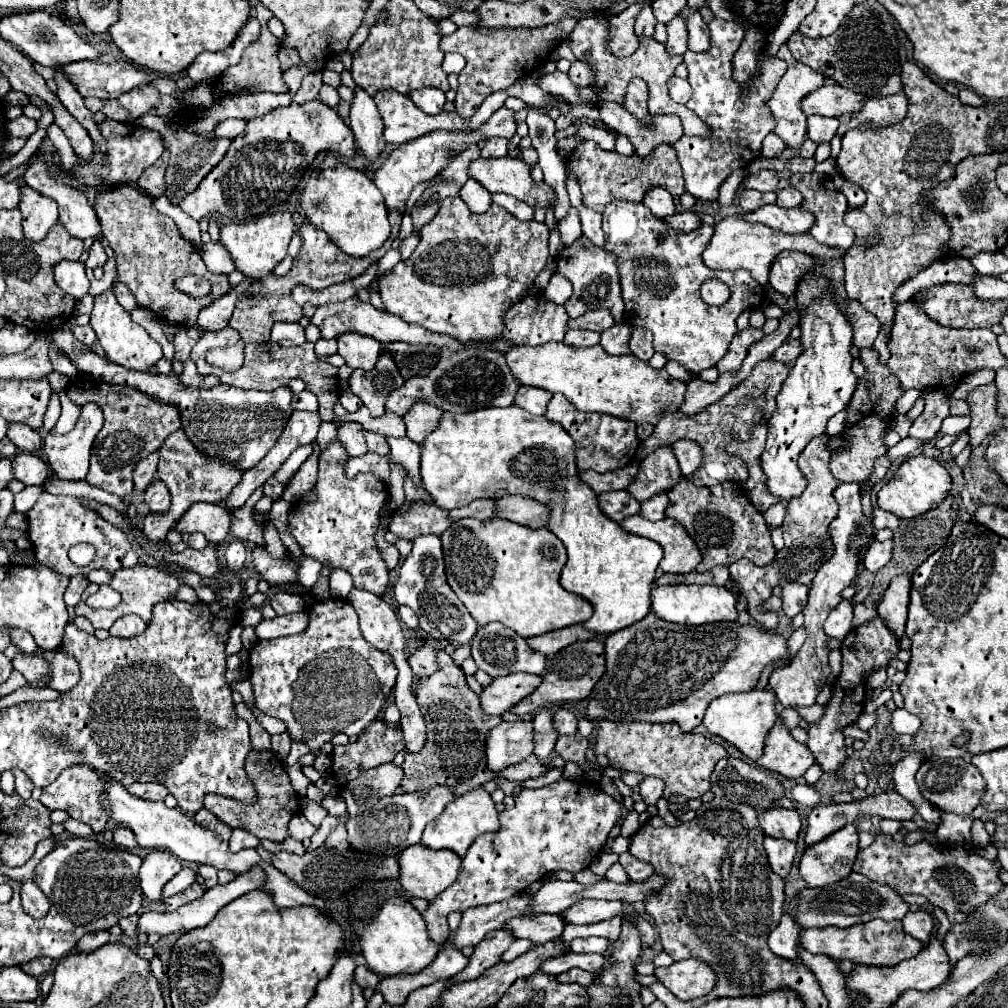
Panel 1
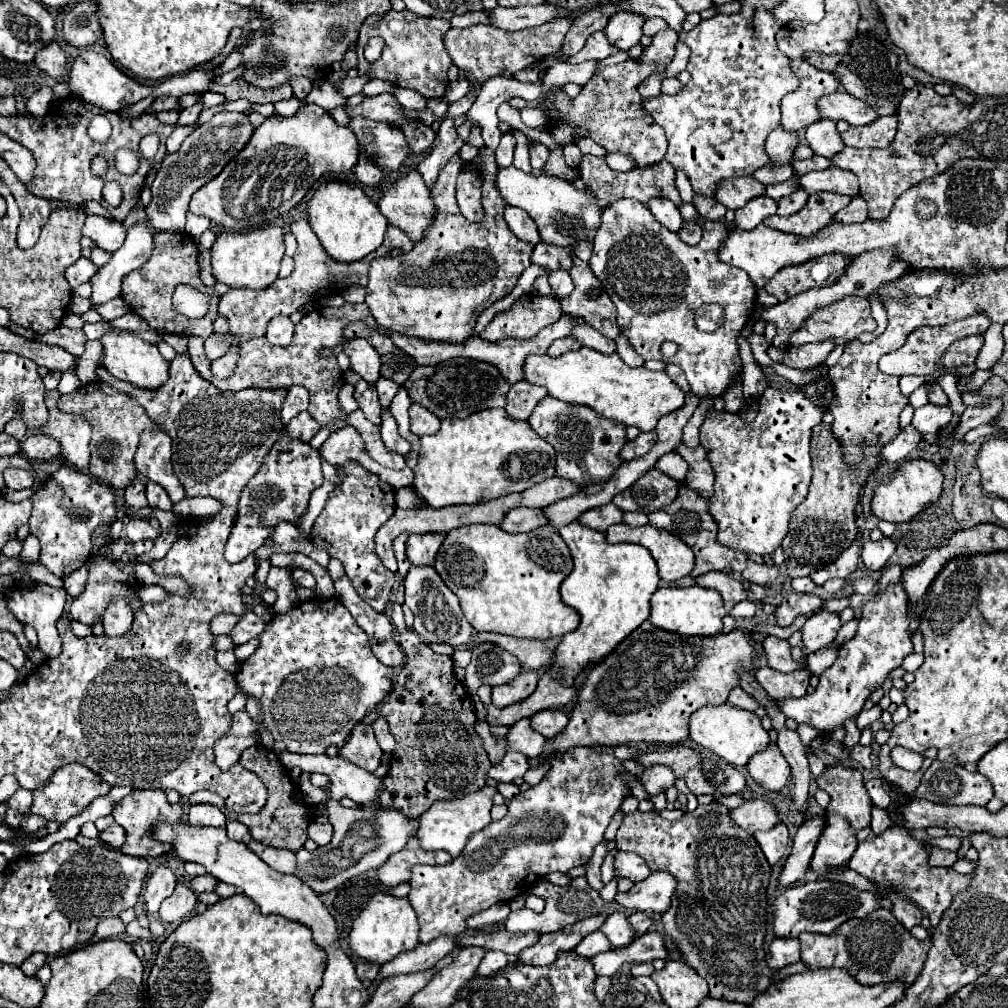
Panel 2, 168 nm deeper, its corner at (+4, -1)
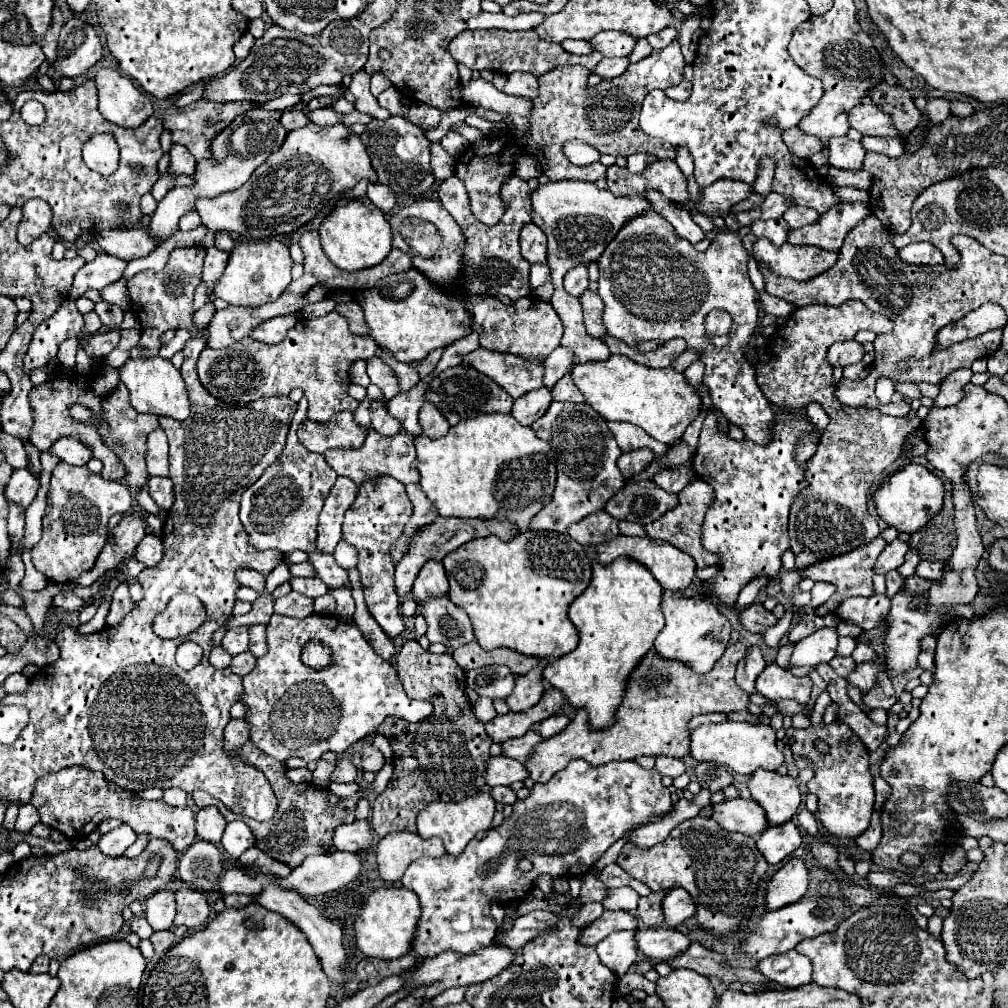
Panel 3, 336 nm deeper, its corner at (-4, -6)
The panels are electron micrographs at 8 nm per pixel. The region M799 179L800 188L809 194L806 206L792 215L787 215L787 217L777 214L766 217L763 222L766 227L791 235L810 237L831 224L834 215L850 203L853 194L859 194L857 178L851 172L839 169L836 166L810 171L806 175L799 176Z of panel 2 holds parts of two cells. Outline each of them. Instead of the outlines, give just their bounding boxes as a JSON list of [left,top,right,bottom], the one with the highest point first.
[[799,166,859,195],[763,191,850,237]]

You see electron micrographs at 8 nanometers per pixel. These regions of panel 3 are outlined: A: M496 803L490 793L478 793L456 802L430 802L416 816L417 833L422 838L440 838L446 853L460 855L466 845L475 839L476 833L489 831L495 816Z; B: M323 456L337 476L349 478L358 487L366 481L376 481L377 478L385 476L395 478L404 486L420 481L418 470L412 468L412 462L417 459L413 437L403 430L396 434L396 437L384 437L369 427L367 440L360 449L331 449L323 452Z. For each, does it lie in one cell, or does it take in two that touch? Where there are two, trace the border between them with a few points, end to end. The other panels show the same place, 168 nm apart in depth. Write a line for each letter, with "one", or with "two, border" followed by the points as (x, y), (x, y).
A: one
B: one

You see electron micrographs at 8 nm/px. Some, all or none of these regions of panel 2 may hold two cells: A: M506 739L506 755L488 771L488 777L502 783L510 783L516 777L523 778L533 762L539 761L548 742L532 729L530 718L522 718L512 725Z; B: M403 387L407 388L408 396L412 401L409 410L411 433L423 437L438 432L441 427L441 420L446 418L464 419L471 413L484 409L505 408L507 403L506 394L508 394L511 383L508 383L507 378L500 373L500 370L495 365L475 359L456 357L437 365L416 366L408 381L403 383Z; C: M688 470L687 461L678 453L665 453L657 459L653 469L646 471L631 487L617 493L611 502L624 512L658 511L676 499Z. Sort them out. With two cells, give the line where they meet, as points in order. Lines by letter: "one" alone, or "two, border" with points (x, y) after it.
A: two, border (507, 750), (511, 749), (522, 752), (532, 762)
B: two, border (412, 403), (420, 404), (427, 408), (440, 420)
C: two, border (655, 465), (658, 469), (681, 483)

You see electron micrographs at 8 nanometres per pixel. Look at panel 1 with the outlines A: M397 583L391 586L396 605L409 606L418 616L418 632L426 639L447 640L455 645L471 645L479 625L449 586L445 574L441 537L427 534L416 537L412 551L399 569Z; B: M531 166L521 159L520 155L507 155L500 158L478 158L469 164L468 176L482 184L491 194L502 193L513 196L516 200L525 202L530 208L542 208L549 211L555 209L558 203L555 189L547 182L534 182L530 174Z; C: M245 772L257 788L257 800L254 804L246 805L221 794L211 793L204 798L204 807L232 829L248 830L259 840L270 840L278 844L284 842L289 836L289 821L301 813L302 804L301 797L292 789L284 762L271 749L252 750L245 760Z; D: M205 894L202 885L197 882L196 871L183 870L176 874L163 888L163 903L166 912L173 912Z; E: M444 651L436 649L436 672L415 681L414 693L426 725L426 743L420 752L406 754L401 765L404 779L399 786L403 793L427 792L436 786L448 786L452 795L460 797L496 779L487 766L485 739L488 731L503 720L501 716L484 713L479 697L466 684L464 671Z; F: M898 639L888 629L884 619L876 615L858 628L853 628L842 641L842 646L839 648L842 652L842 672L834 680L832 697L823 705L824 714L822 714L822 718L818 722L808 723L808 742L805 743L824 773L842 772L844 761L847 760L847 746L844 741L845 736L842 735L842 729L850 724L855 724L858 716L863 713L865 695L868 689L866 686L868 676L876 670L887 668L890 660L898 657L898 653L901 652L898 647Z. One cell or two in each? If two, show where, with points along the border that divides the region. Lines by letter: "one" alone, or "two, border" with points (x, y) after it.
A: one
B: one
C: one
D: two, border (196, 881), (182, 891), (163, 899)
E: one
F: one

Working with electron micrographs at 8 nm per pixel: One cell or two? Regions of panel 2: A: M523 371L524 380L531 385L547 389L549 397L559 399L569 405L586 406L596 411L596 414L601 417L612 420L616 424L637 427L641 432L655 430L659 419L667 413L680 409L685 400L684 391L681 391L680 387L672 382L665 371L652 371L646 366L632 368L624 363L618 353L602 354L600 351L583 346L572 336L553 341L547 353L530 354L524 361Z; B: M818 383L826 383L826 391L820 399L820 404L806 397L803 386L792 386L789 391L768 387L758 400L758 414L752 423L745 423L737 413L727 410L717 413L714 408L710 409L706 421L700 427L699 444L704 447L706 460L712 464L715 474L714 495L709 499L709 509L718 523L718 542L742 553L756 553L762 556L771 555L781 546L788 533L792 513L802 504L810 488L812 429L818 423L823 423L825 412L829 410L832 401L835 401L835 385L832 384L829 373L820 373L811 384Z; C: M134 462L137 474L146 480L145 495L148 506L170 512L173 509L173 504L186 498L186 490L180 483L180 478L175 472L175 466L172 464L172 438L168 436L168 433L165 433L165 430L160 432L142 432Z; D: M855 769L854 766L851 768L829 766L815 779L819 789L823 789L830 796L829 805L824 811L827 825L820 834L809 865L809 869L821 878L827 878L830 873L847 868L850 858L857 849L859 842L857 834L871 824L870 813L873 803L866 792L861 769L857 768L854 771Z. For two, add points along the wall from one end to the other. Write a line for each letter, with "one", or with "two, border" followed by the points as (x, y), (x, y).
A: two, border (583, 346), (556, 356), (546, 353)
B: one
C: two, border (146, 480), (149, 479), (159, 484), (173, 503)
D: one

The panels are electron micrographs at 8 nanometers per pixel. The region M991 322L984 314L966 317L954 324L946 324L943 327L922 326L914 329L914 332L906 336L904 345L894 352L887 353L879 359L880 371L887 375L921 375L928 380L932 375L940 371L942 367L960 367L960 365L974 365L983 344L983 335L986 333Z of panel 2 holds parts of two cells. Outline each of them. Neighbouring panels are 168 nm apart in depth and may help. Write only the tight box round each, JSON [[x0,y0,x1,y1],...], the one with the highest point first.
[[879,314,991,380],[940,336,983,368]]

